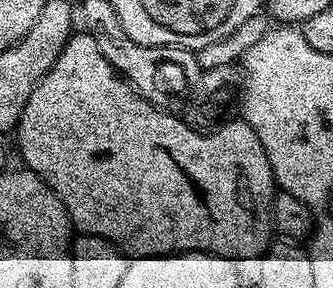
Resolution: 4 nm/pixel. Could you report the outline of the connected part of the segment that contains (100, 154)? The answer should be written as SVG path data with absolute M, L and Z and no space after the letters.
M82 30L71 35L70 41L64 46L60 58L44 74L44 78L32 90L32 98L28 98L28 106L24 106L24 114L16 129L18 136L18 152L29 171L35 172L46 185L60 198L70 215L71 225L79 233L87 236L99 236L101 240L109 240L127 257L135 256L169 256L183 252L209 252L211 256L228 256L235 261L253 261L263 255L271 247L272 225L270 222L270 201L276 195L274 171L268 162L268 154L264 154L264 146L260 146L260 138L256 138L256 130L248 126L241 118L231 119L229 124L210 131L202 131L191 126L185 119L177 120L158 108L149 104L145 95L139 94L129 80L115 70L100 54L100 46L90 37L89 32Z

